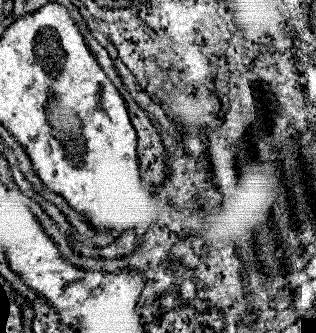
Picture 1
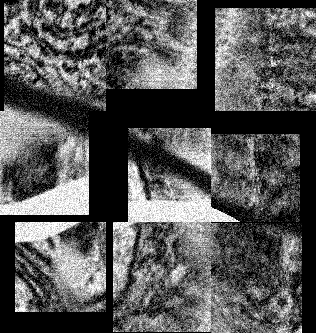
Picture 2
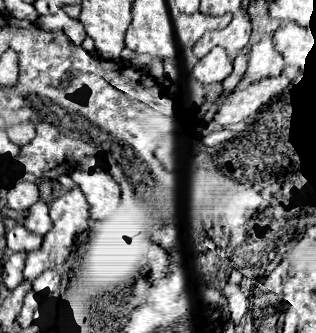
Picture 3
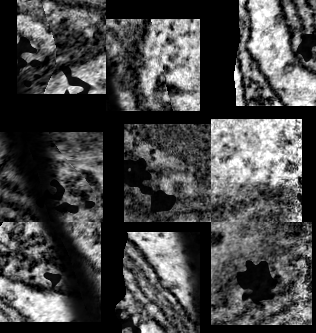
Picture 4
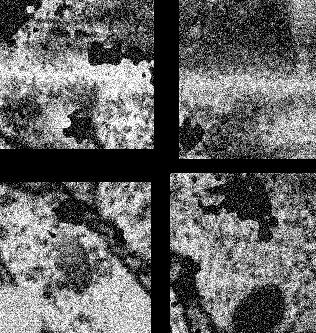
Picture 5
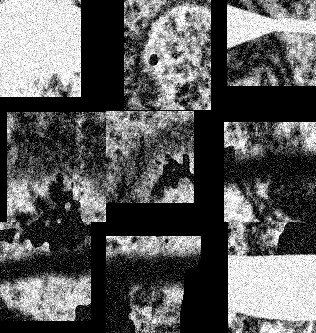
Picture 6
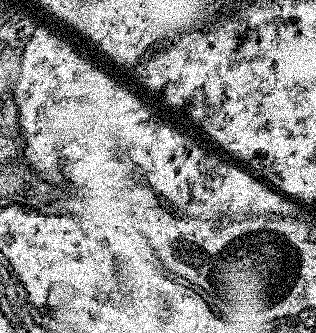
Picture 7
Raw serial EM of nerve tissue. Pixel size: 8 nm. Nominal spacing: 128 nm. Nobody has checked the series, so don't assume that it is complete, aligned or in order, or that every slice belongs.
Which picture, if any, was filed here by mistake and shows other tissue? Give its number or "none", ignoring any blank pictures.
3

